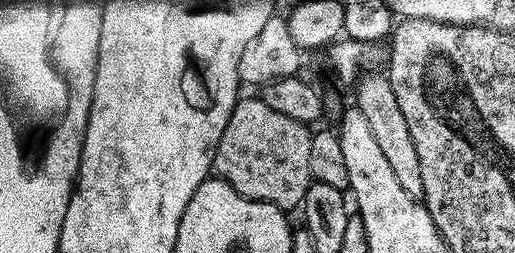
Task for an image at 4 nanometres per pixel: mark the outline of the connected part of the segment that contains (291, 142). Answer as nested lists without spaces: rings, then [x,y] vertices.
[[[244,97],[237,102],[234,113],[230,113],[230,121],[226,121],[226,129],[218,141],[216,154],[212,157],[212,166],[219,178],[228,180],[228,184],[247,199],[272,203],[281,209],[299,208],[304,202],[308,186],[314,181],[310,173],[312,136],[313,132],[305,124],[294,121],[294,117],[286,117],[286,113],[270,109],[270,105],[258,97]]]

